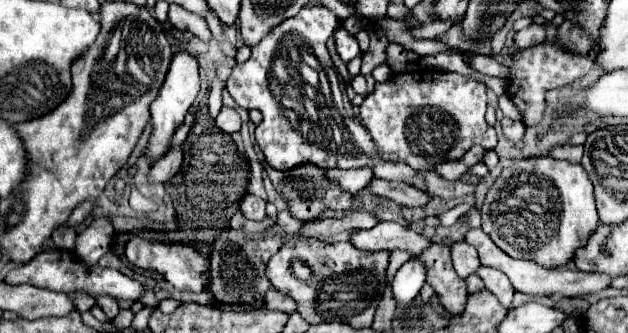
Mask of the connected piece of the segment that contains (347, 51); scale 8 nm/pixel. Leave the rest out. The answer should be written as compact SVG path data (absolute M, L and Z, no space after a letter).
M338 28L334 32L334 42L336 42L336 50L344 62L350 62L352 58L356 58L360 54L358 40L352 34L348 34L346 28Z

